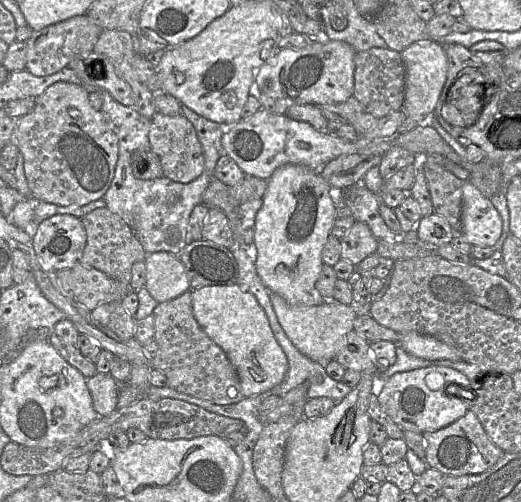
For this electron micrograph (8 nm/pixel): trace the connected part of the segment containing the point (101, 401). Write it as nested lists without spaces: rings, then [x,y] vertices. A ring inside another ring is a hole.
[[[96,373],[86,380],[92,405],[98,416],[106,416],[117,409],[120,384],[109,373]]]

